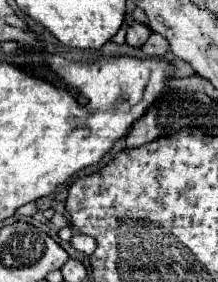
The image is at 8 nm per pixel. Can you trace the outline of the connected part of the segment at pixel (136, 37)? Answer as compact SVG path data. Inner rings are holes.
M134 21L130 27L128 27L128 35L126 35L126 43L130 47L142 47L146 43L146 39L150 37L150 29L138 21Z

